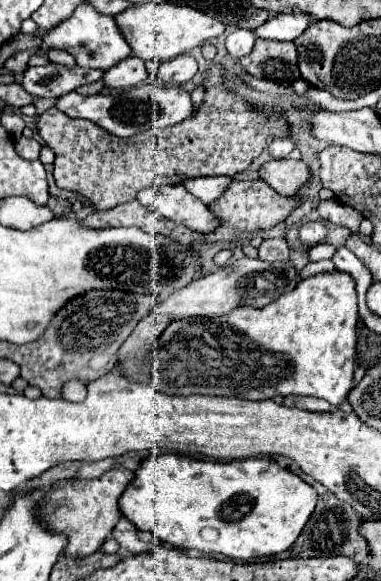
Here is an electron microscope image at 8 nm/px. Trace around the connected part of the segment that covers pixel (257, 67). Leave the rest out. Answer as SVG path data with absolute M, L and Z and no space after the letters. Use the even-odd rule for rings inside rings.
M257 39L251 55L241 57L241 65L247 73L285 87L301 79L297 63L297 47L291 41L281 43Z

